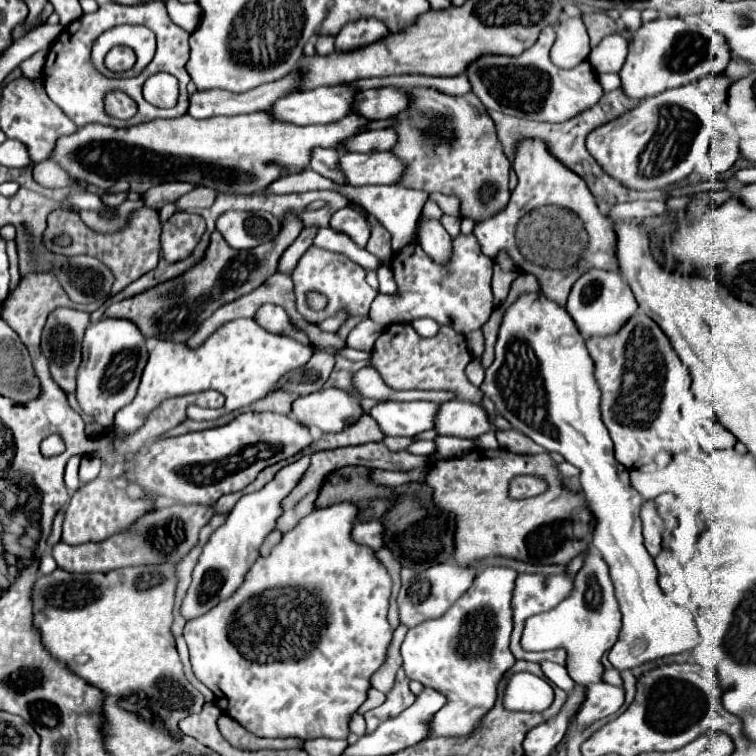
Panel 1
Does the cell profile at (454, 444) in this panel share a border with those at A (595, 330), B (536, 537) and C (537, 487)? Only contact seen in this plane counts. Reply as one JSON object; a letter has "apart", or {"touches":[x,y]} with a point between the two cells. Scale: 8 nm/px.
{"A":"apart","B":{"touches":[459,456]},"C":"apart"}

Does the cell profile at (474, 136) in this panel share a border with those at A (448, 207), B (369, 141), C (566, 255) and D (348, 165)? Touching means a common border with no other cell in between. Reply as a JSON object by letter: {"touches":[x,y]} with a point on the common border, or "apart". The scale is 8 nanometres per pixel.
{"A":{"touches":[449,195]},"B":{"touches":[397,137]},"C":{"touches":[498,213]},"D":{"touches":[400,160]}}

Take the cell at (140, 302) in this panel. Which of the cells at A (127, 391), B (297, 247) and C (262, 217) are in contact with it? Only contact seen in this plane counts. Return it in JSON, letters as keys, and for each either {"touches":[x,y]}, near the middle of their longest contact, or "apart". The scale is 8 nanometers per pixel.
{"A":{"touches":[135,325]},"B":{"touches":[286,248]},"C":{"touches":[251,248]}}

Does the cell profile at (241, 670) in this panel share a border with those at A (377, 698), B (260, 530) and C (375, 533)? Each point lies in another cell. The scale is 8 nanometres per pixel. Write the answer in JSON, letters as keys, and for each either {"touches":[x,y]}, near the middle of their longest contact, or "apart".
{"A":{"touches":[365,700]},"B":{"touches":[226,597]},"C":{"touches":[357,542]}}

